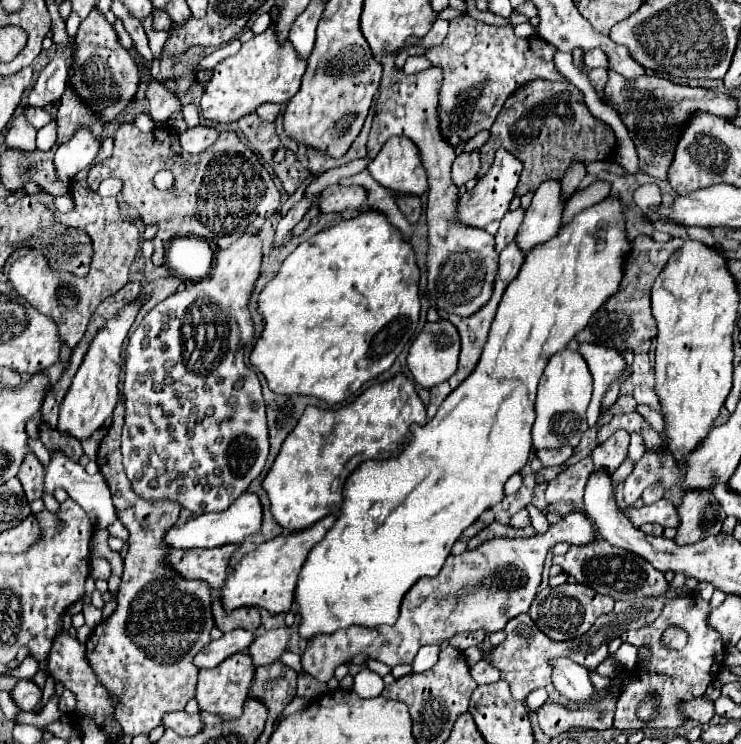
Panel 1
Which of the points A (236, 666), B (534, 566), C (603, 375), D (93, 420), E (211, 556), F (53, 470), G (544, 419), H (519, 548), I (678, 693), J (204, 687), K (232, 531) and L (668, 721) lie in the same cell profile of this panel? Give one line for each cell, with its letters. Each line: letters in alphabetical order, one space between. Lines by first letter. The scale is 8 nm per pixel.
A J
B H
C
D
E
F
G
I L
K

